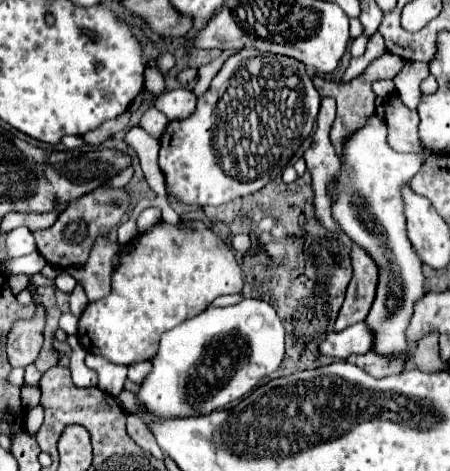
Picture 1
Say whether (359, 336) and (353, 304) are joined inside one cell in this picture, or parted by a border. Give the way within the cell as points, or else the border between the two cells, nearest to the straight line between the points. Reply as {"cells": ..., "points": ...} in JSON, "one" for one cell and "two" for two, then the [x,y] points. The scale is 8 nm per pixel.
{"cells":"two","points":[[331,331],[340,332],[343,331],[346,327],[351,327],[353,324],[364,322]]}

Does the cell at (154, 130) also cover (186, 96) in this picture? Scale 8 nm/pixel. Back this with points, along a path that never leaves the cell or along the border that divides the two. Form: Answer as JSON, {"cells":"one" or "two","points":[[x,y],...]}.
{"cells":"two","points":[[154,105],[160,111],[162,111],[162,113],[166,114],[166,117],[169,119],[169,121]]}

